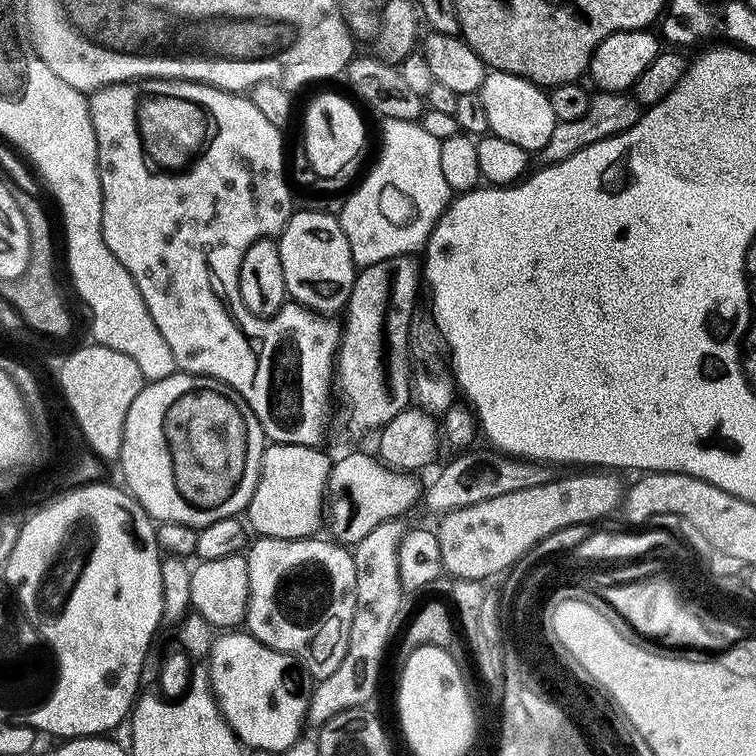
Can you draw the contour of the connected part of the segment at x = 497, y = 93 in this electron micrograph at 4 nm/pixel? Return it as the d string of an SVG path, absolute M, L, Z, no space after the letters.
M492 70L484 80L479 94L486 108L488 132L491 135L506 138L506 142L514 142L514 146L522 146L522 150L530 154L538 154L542 146L550 142L550 134L554 134L554 126L558 121L548 92L539 84L518 74Z

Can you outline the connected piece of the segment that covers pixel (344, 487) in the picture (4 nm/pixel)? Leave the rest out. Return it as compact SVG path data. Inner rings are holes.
M348 452L333 463L328 481L324 484L322 524L327 535L341 546L354 546L387 520L407 517L407 512L422 500L422 484L411 472L396 472L387 468L368 452Z

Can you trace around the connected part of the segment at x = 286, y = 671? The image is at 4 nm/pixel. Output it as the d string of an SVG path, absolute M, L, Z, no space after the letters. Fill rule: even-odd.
M228 630L213 639L212 649L210 649L206 660L208 664L212 663L210 666L207 665L206 671L208 673L208 683L212 685L212 695L216 698L216 705L219 706L224 720L228 723L228 729L238 737L241 745L245 749L251 750L257 748L258 750L270 750L274 754L281 754L290 745L295 743L296 740L301 739L302 732L300 732L300 727L305 727L308 718L308 700L312 696L313 685L310 683L308 673L291 656L287 656L284 652L274 650L262 642L258 642L258 638L254 638L251 632L247 630Z

